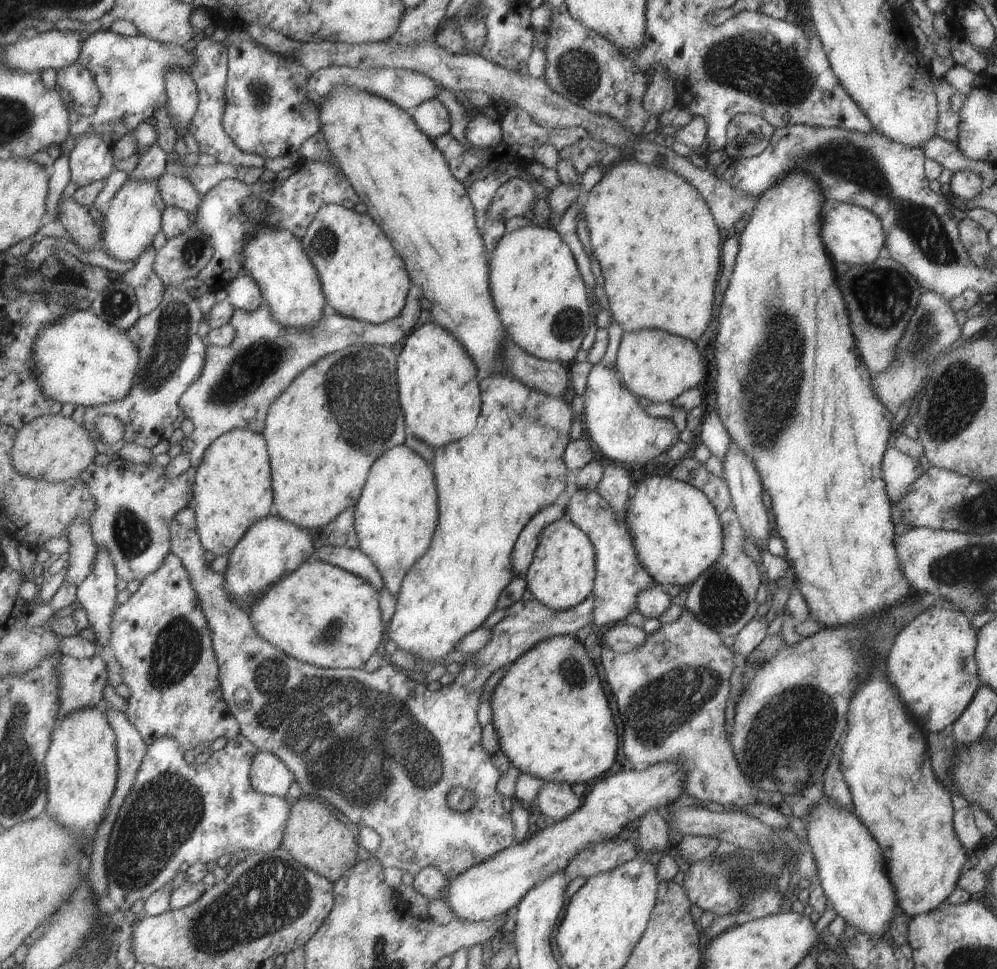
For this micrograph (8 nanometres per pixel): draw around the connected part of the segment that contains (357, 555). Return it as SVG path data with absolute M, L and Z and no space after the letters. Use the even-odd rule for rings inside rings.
M328 545L317 549L314 558L322 559L330 564L346 569L352 574L361 576L378 592L386 587L384 577L374 564L374 561L359 548L349 549Z

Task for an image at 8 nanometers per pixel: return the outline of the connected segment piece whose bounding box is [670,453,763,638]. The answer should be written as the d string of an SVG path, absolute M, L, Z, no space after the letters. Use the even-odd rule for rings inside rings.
M692 453L686 454L675 464L670 476L687 482L706 494L716 509L723 534L723 547L718 560L711 567L704 569L688 586L684 608L692 612L701 623L717 630L722 638L735 636L756 616L759 606L756 603L756 592L763 574L760 573L760 565L744 551L742 544L747 534L737 515L728 482L724 477L714 476Z

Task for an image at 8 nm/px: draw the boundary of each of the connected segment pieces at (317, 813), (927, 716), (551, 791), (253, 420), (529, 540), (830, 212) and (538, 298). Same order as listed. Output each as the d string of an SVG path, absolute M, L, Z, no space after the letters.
M318 798L292 801L281 847L301 865L332 882L336 882L357 863L358 842L355 835L334 815L332 807Z
M932 607L914 616L892 640L886 656L887 680L897 688L908 710L916 712L924 732L940 732L953 725L972 702L981 678L978 674L974 629L960 609Z
M543 781L536 798L532 801L547 821L559 821L570 816L581 807L574 786L556 781Z
M412 285L402 312L398 316L380 324L361 321L337 312L336 314L323 314L320 320L313 325L287 327L277 323L267 304L262 305L255 311L243 311L235 308L231 318L236 333L234 340L223 347L208 345L201 375L196 382L188 385L188 388L180 397L181 411L184 413L185 418L189 418L194 424L193 433L181 442L181 452L188 454L191 466L196 468L200 466L201 458L208 445L212 444L212 441L216 440L222 433L232 429L248 429L262 433L270 405L278 398L278 395L281 395L288 388L288 385L296 376L305 368L308 368L308 365L314 364L323 356L342 350L350 345L371 344L392 347L406 334L412 332L414 327L416 328L420 312L422 312L422 307L420 307L421 297L422 292L416 288L416 285Z
M555 502L536 513L522 529L511 556L514 578L525 578L527 570L532 564L532 560L534 560L541 530L564 515L565 507L562 508L562 506L558 505L558 502Z
M825 199L821 216L821 239L834 262L850 266L872 264L885 254L886 234L880 218L866 208L842 201Z
M534 225L507 232L496 245L489 266L491 297L508 338L539 359L568 362L576 357L590 323L593 322L588 296L590 290L578 271L570 247L556 229L552 226Z

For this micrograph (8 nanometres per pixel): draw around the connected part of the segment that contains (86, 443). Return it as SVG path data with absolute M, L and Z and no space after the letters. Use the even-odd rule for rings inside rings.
M60 413L41 416L17 431L11 450L12 466L22 476L34 480L57 483L76 479L94 462L98 454L94 443L88 431L72 417L64 417Z

